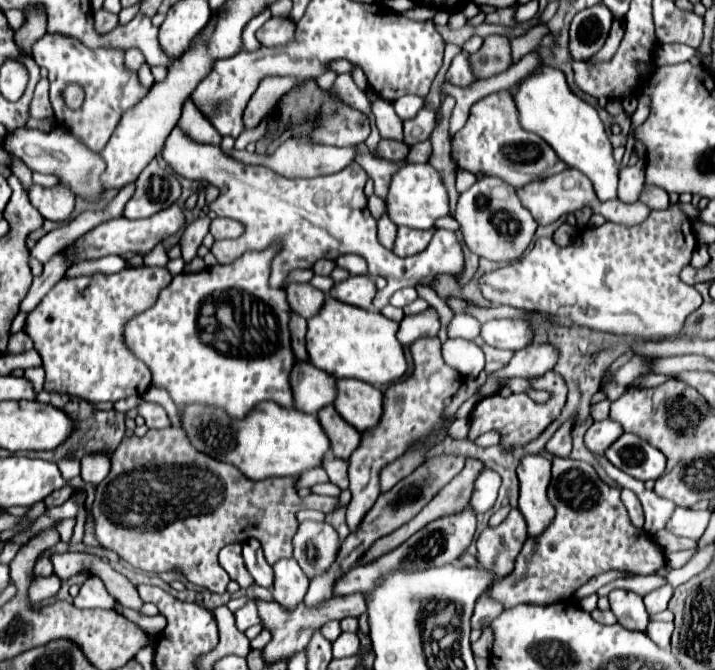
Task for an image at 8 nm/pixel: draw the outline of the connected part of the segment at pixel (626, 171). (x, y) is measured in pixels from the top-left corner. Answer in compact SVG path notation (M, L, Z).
M643 162L621 166L621 172L619 172L619 200L627 202L627 204L637 200L637 196L641 192L641 186L643 186L643 180L645 180L643 172L645 172Z

